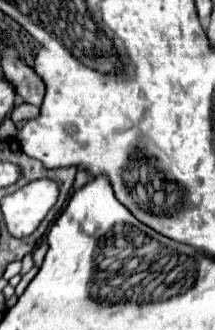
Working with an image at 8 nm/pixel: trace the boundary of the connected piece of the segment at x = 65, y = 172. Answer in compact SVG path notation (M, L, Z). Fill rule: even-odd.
M70 166L70 168L56 168L54 170L54 180L58 182L60 186L60 198L54 206L54 218L60 214L60 210L64 208L70 192L72 192L72 184L74 184L74 176L76 176L76 168Z

